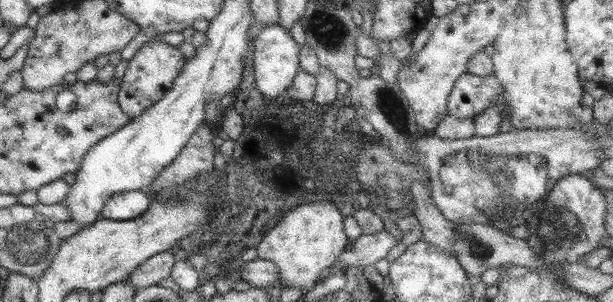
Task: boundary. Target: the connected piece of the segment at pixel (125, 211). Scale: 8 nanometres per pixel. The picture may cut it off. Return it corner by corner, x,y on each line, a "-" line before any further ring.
141,191
114,193
103,204
99,218
127,221
141,216
149,205
149,199

